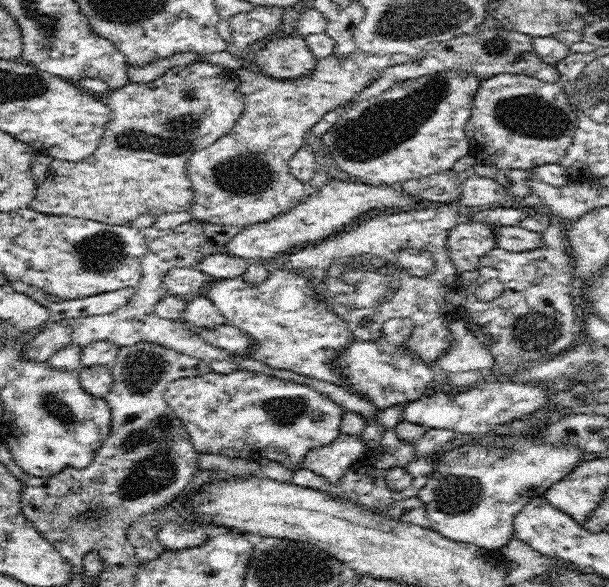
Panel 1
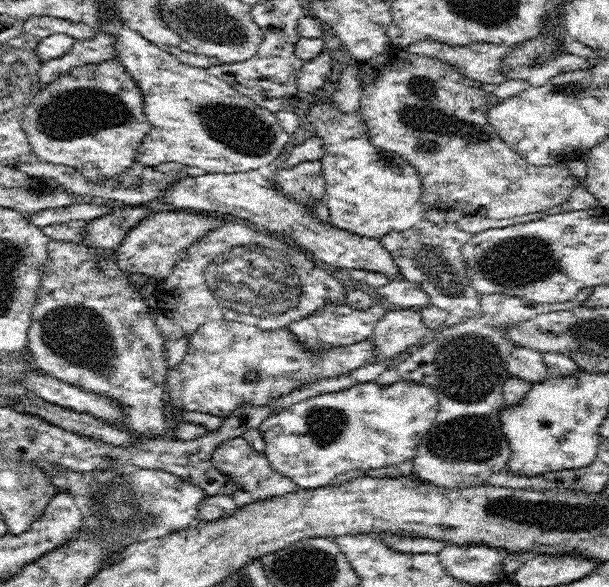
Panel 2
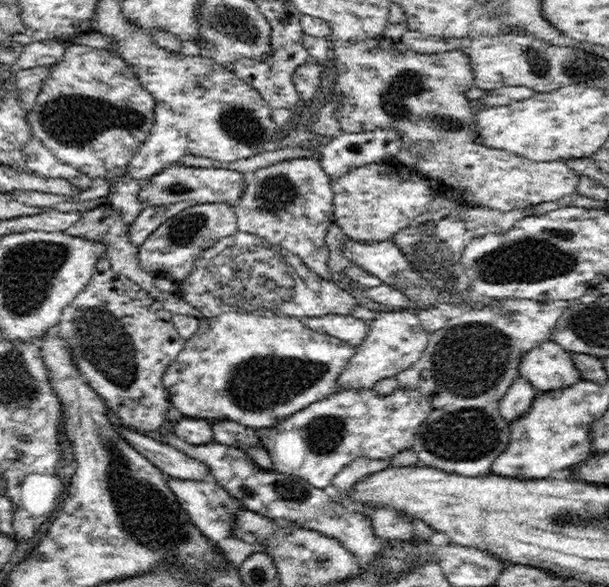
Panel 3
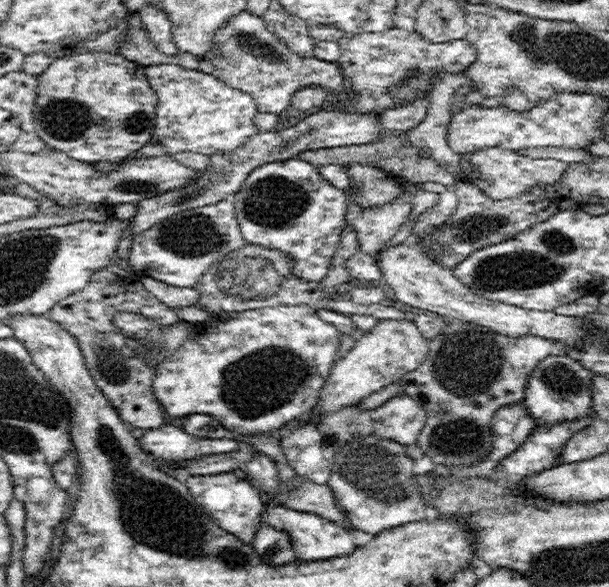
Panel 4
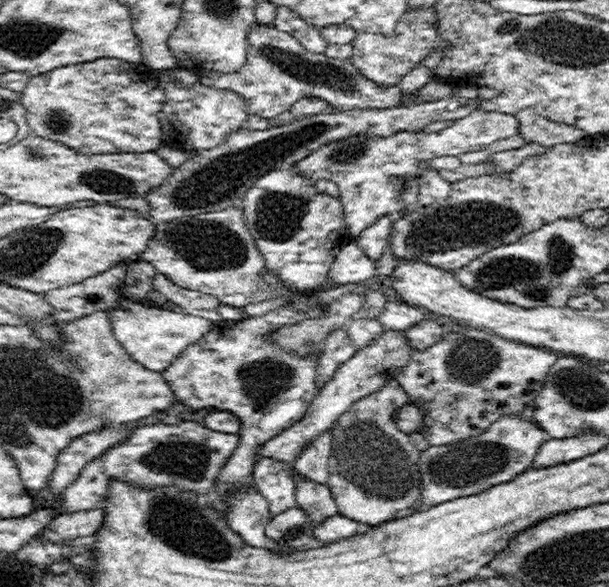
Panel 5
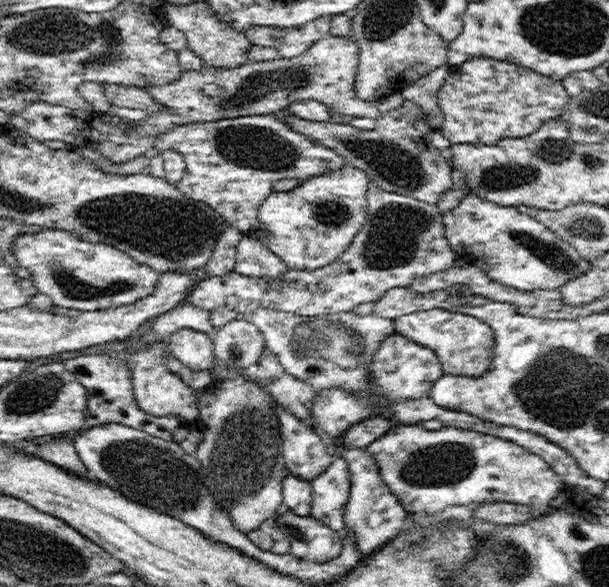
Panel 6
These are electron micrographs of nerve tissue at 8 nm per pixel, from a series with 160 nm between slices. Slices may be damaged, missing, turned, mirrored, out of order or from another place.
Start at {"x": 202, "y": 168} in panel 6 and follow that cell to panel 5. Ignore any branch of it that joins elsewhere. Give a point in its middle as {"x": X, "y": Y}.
{"x": 375, "y": 176}

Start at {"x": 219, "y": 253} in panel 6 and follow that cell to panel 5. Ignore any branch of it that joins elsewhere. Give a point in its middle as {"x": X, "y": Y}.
{"x": 373, "y": 239}

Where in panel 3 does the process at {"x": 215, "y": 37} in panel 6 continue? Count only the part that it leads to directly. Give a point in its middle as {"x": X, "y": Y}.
{"x": 379, "y": 83}

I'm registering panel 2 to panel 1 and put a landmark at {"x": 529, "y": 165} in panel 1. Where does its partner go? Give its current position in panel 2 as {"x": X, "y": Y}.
{"x": 75, "y": 163}

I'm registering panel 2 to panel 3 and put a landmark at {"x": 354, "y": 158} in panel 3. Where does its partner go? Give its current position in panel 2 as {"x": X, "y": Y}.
{"x": 356, "y": 159}

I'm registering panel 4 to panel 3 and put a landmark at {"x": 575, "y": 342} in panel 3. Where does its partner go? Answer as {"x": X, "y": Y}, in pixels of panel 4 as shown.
{"x": 569, "y": 355}

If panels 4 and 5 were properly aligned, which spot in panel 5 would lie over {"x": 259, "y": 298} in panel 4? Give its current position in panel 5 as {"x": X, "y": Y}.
{"x": 265, "y": 301}

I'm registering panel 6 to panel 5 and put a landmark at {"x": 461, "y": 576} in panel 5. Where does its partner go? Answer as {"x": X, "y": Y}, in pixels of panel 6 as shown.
{"x": 149, "y": 579}

